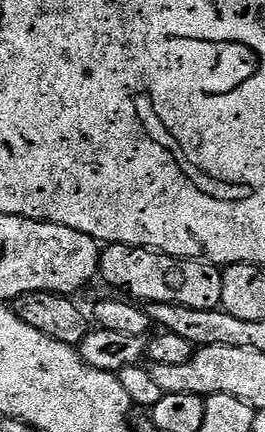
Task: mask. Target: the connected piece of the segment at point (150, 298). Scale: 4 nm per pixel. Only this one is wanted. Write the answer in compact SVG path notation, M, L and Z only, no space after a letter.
M109 243L101 250L98 275L110 286L117 287L120 290L117 292L145 304L173 303L190 309L215 311L222 301L221 268L200 257L179 259L163 251L149 251L146 247Z

